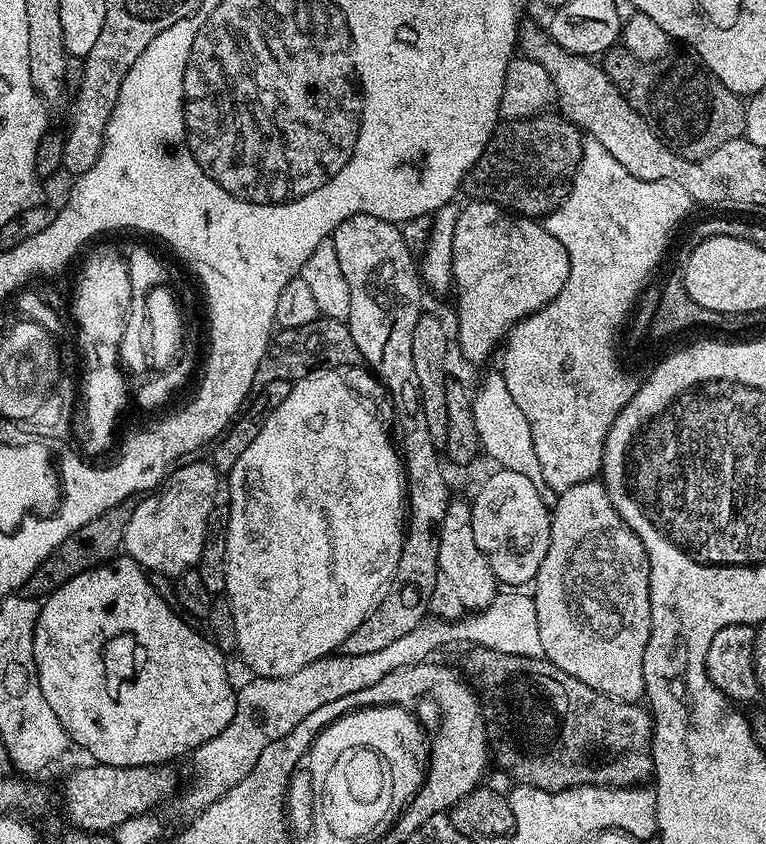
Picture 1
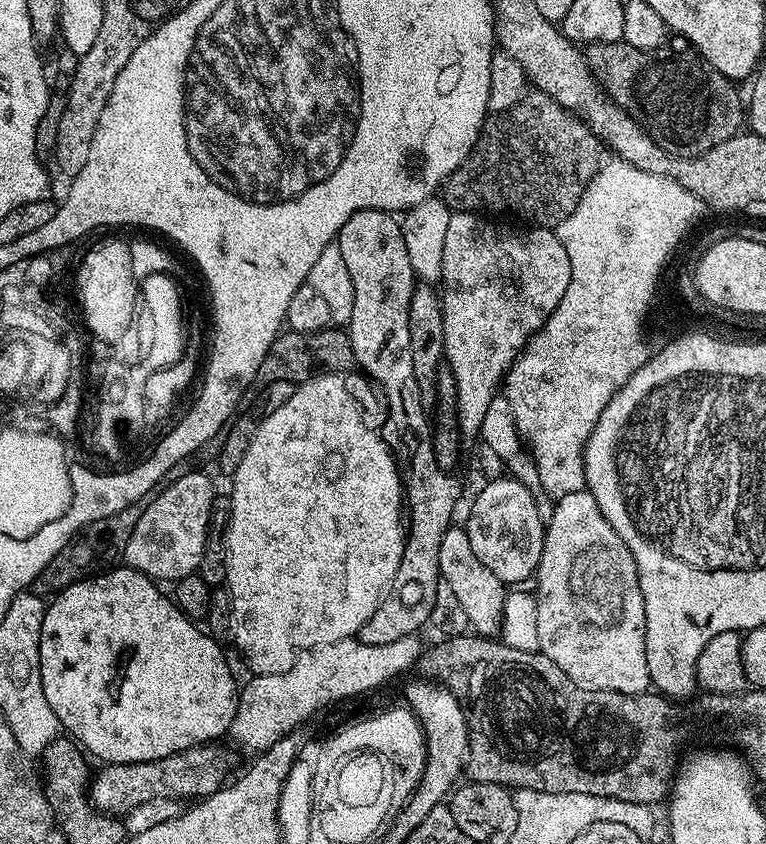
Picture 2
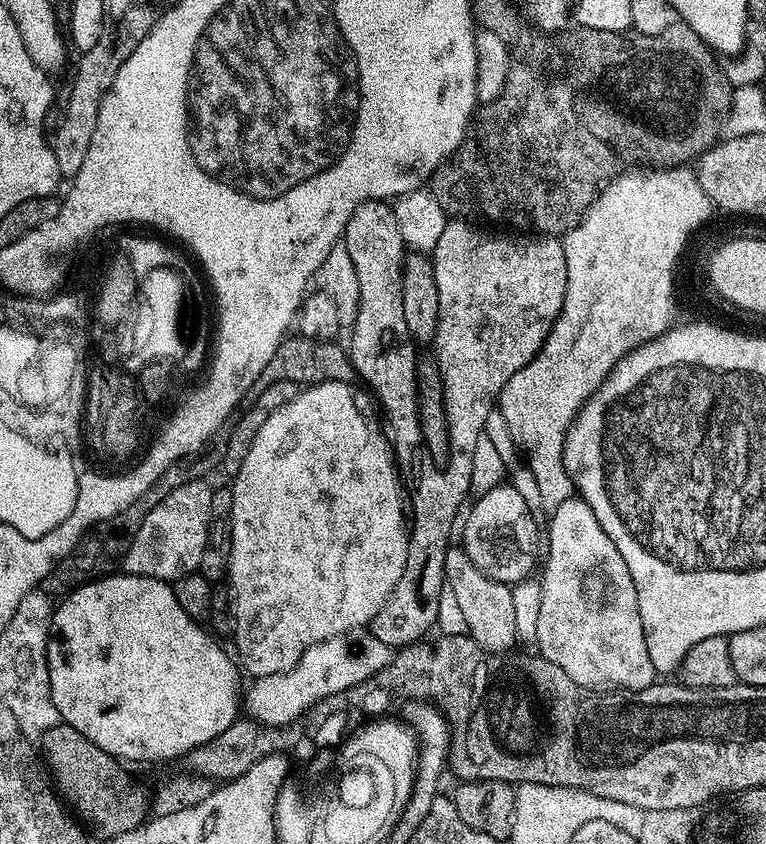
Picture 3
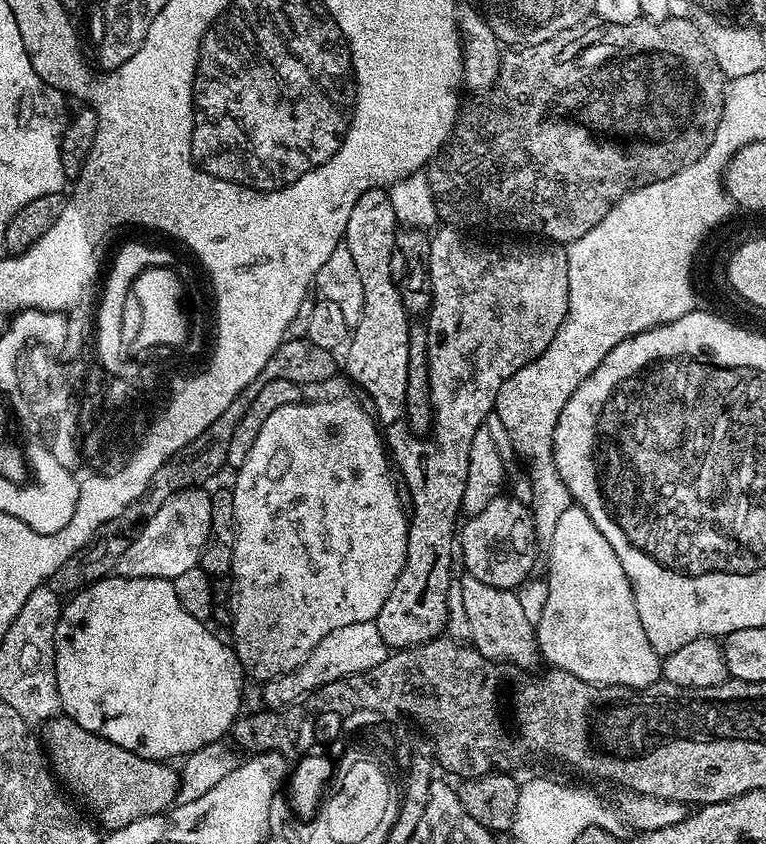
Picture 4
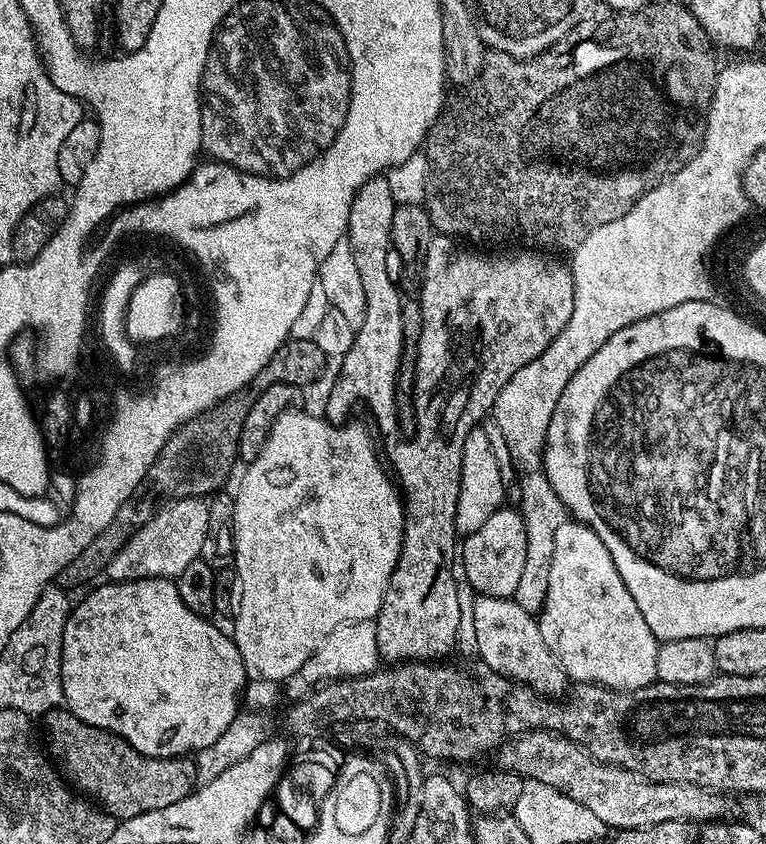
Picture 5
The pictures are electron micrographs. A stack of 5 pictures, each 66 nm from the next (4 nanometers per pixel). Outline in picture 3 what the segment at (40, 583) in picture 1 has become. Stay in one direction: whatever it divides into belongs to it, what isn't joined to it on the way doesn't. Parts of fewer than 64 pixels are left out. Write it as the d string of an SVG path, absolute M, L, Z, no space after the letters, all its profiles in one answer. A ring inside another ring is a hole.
M183 463L170 466L170 470L166 470L162 479L153 488L146 490L146 494L142 494L142 498L138 498L138 502L134 502L126 510L122 510L122 514L88 529L80 537L78 546L74 546L74 550L70 550L70 554L66 554L66 558L57 562L50 570L50 574L46 574L42 585L43 590L52 594L57 588L60 594L67 594L74 588L80 588L92 580L100 580L113 570L119 569L125 554L130 550L130 546L138 534L138 526L142 526L146 514L150 514L150 510L154 510L154 506L158 506L158 502L162 502L162 498L166 498L166 494L170 494L175 488L184 484L186 479L184 467Z

